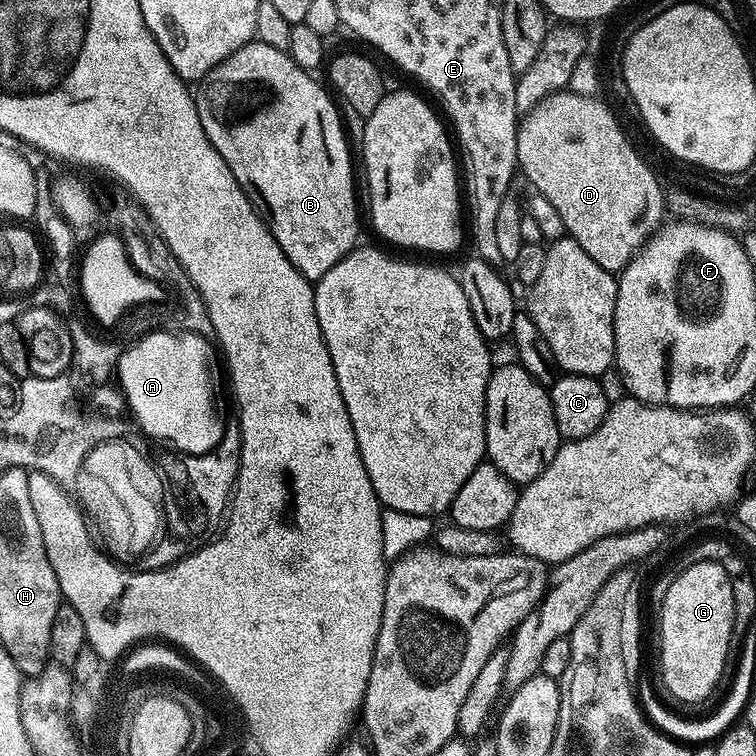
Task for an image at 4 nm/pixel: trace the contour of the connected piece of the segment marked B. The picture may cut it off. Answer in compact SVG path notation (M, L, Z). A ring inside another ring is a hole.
M253 40L210 70L199 81L197 88L200 89L195 89L194 95L206 138L210 138L214 150L226 158L226 166L230 166L234 178L238 178L238 186L268 223L278 246L282 246L282 254L290 258L306 279L315 282L357 247L360 212L356 209L352 156L348 153L340 116L332 105L329 89L312 76L315 75L309 69L297 66L287 52Z

